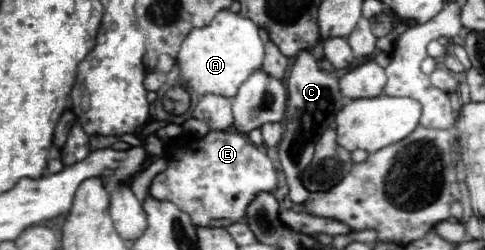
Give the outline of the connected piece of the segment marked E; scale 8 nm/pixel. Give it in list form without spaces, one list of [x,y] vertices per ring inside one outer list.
[[[210,130],[202,138],[186,138],[182,150],[176,156],[168,156],[166,170],[154,176],[148,192],[156,200],[174,202],[182,212],[190,216],[194,226],[230,226],[246,218],[246,208],[260,192],[272,192],[274,188],[276,188],[274,162],[260,148],[256,148],[240,132]]]

